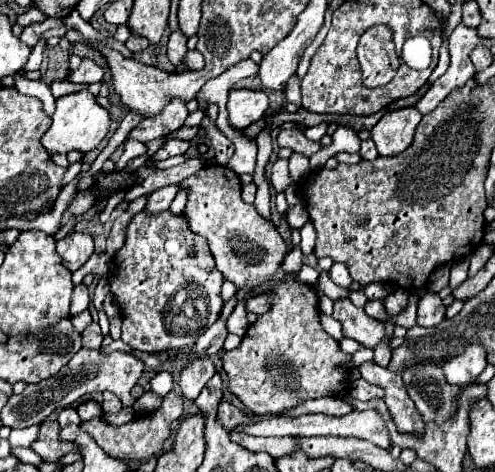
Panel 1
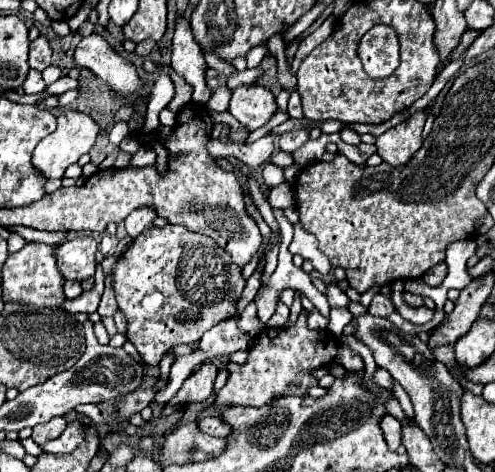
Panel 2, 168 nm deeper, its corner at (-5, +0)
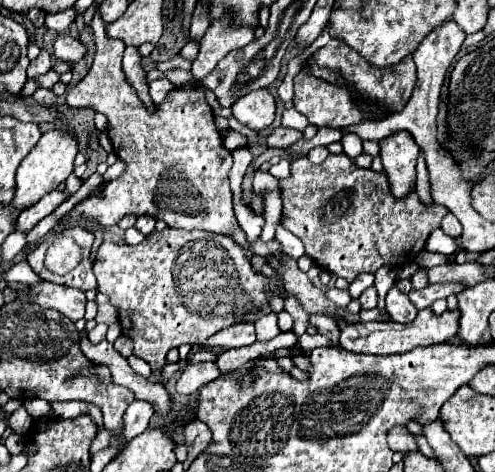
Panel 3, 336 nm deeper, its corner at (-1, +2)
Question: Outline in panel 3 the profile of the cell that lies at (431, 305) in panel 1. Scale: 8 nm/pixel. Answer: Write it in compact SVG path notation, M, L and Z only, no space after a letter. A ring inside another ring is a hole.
M392 288L388 294L386 294L386 312L390 314L390 318L394 322L412 322L418 314L416 306L410 302L410 298L406 294L402 294L398 288Z

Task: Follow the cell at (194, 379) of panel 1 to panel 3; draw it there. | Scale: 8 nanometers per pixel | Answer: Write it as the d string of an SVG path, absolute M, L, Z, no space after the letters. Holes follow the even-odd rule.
M202 362L202 364L194 364L194 366L186 366L178 384L176 384L176 392L178 394L196 394L204 384L216 380L220 376L220 370L214 362Z

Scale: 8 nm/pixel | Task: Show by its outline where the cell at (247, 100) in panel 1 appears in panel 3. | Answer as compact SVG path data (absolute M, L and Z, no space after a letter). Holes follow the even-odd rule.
M262 88L262 90L254 90L246 96L242 96L234 106L232 106L234 118L252 128L252 130L264 130L274 122L276 116L276 102L274 96Z

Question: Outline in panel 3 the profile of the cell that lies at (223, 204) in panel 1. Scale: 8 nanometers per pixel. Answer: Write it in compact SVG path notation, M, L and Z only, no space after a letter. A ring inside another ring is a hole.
M98 12L90 26L96 36L94 62L90 72L68 90L66 104L72 108L92 108L108 118L108 138L126 168L116 180L102 186L104 198L88 196L76 204L62 222L68 224L68 218L80 220L84 214L92 224L108 228L118 224L126 214L148 214L180 230L208 230L216 234L236 230L238 222L228 184L232 154L222 144L212 108L206 102L206 92L202 88L174 88L164 102L154 104L154 112L150 112L136 90L124 80L124 44L106 36L106 24L102 24Z

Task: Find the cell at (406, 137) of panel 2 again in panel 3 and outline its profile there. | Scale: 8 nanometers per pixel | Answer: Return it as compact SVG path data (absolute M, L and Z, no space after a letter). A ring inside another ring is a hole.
M404 130L380 140L380 158L394 198L406 198L416 190L418 150L414 138Z

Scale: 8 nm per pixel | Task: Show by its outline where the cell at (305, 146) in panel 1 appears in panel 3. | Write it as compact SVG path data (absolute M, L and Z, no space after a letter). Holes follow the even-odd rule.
M280 126L280 128L276 128L276 130L268 136L268 146L270 146L270 148L286 148L286 146L294 144L294 142L300 140L300 138L302 138L302 132Z

